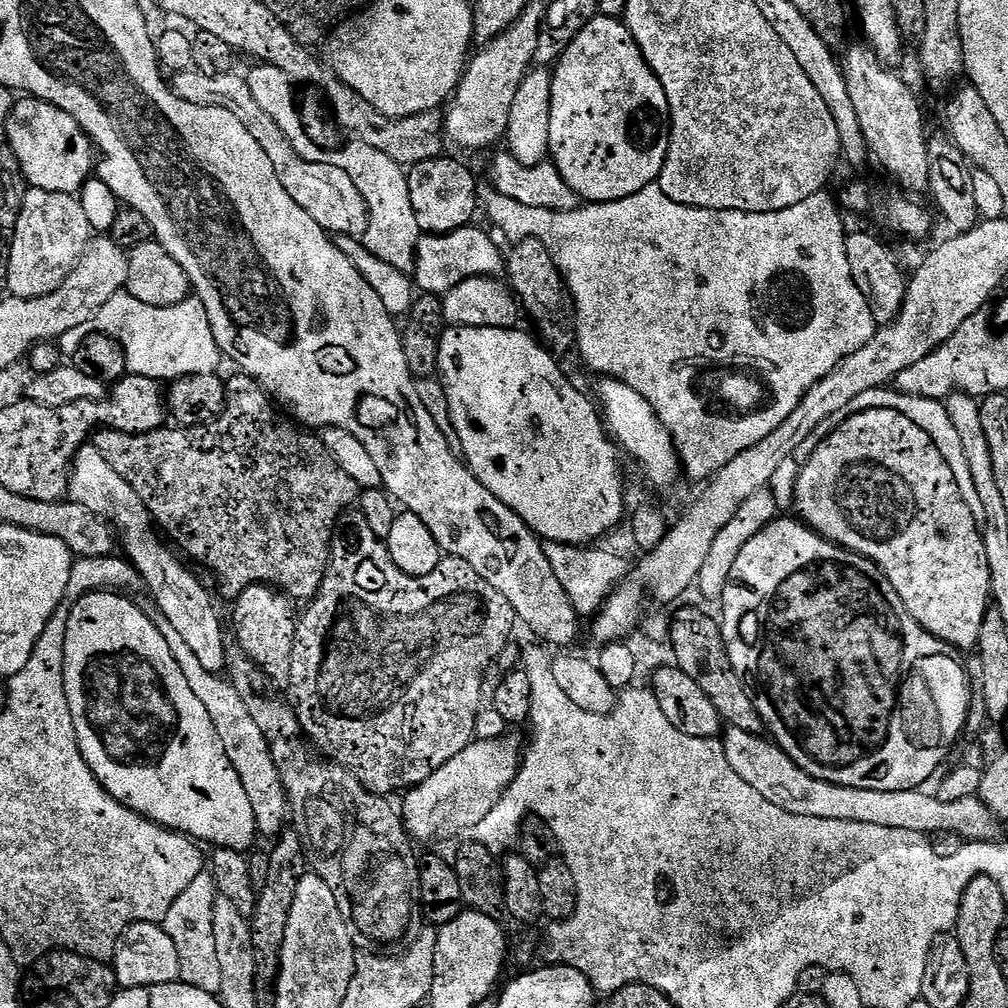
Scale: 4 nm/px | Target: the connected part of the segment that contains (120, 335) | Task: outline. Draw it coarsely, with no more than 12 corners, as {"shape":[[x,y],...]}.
{"shape":[[120,291],[90,321],[161,382],[216,374],[198,298],[146,306]]}

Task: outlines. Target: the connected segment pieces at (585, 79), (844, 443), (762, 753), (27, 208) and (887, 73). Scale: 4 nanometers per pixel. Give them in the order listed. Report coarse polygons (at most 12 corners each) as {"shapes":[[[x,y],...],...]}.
{"shapes":[[[598,14],[552,72],[551,163],[590,204],[657,183],[666,90]],[[867,408],[796,476],[797,513],[975,649],[982,528],[930,442]],[[729,727],[726,762],[790,814],[996,842],[976,796],[854,790],[806,774],[775,742]],[[29,187],[7,291],[58,290],[93,239],[73,193]],[[871,48],[842,67],[868,149],[927,193],[930,136],[920,100]]]}

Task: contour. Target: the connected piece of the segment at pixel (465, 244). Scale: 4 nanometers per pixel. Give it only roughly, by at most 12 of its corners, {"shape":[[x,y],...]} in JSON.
{"shape":[[477,226],[421,235],[414,284],[443,297],[500,278],[506,256]]}

